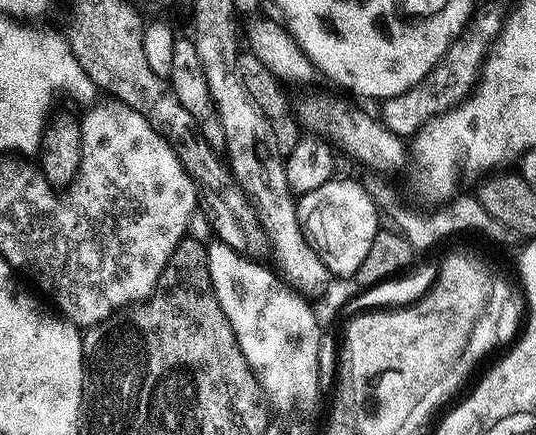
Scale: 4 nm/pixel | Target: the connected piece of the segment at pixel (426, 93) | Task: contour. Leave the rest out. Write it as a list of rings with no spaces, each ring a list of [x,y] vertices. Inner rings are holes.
[[[478,16],[472,17],[462,35],[446,48],[445,54],[441,55],[423,76],[421,84],[408,89],[406,94],[401,94],[384,101],[387,103],[383,106],[384,118],[382,116],[382,119],[389,131],[401,138],[413,135],[423,121],[421,115],[419,116],[421,110],[418,107],[421,100],[424,103],[423,110],[425,113],[423,114],[427,116],[435,114],[437,110],[436,105],[433,106],[432,104],[434,99],[443,100],[441,102],[449,104],[461,100],[476,83],[486,44],[484,20],[478,18]],[[405,107],[407,108],[399,114],[399,111]]]

